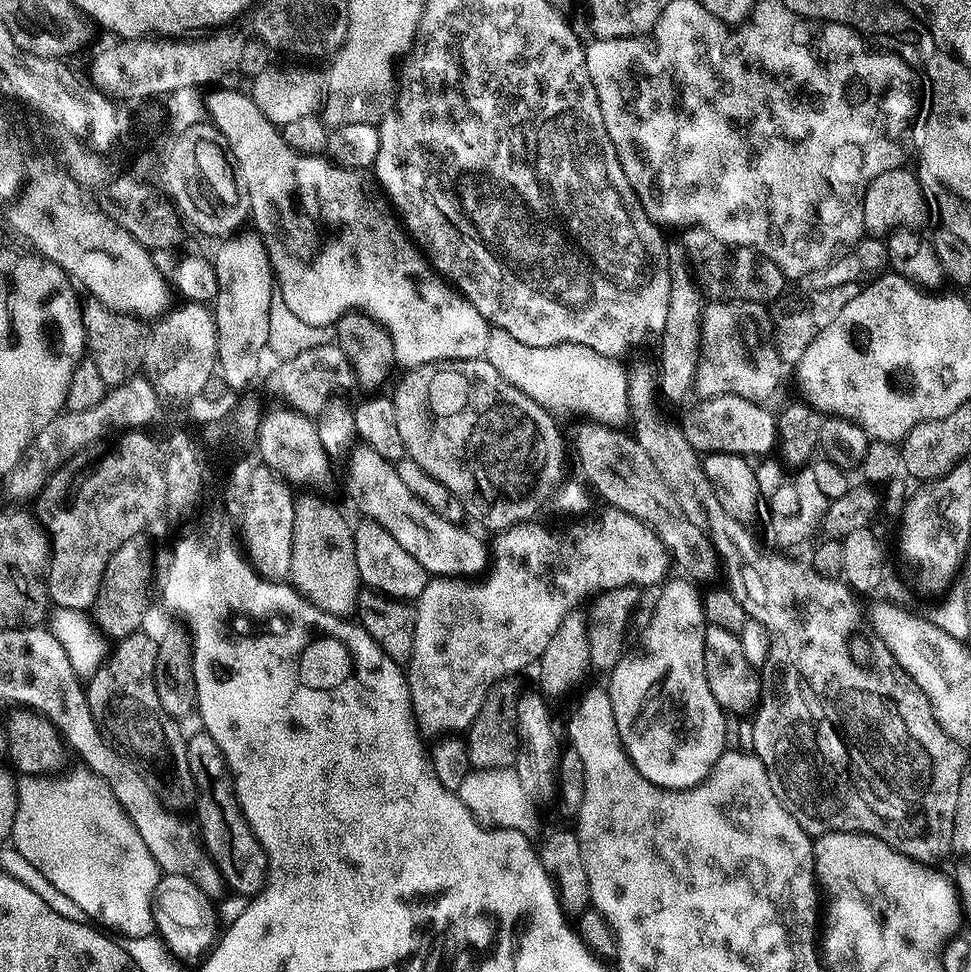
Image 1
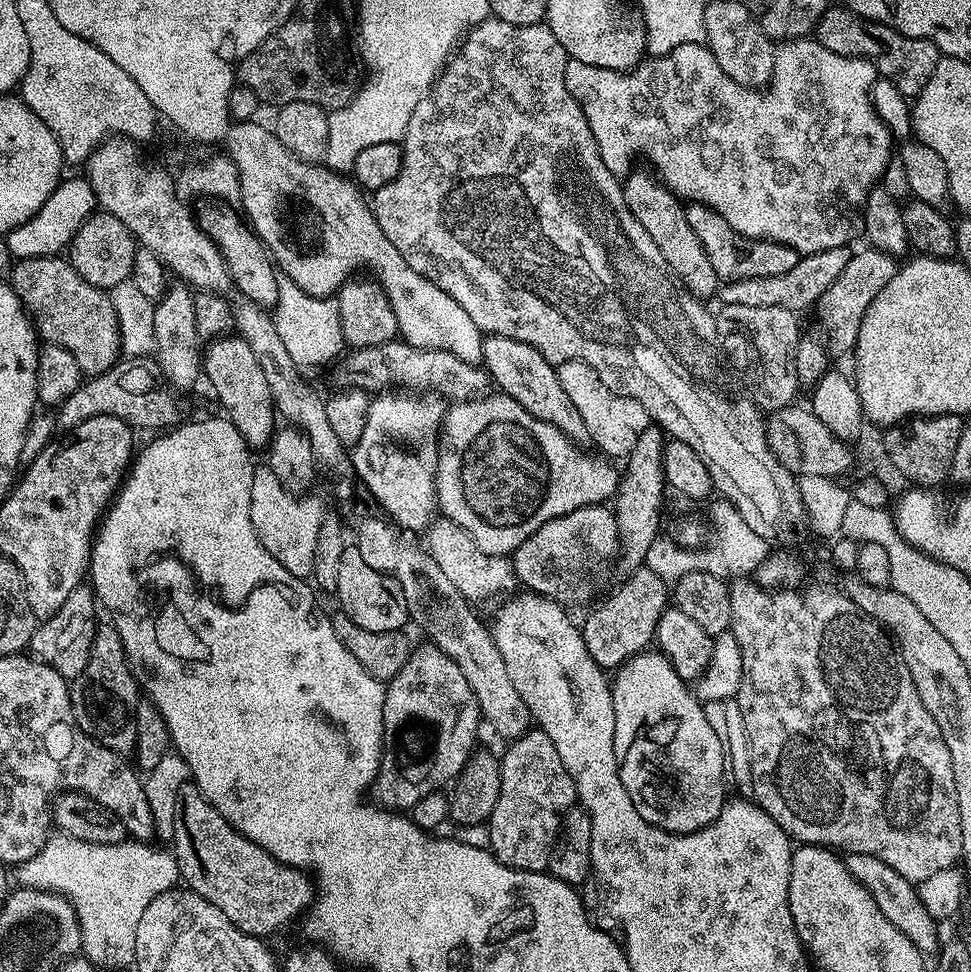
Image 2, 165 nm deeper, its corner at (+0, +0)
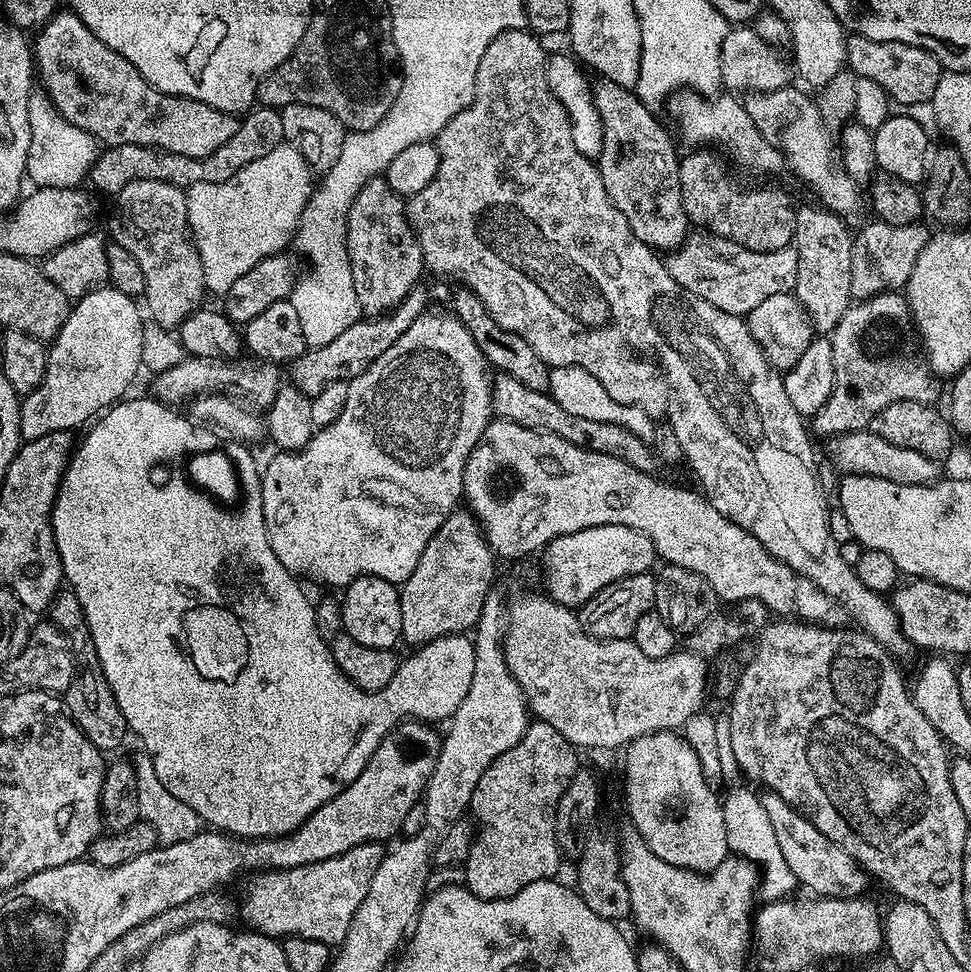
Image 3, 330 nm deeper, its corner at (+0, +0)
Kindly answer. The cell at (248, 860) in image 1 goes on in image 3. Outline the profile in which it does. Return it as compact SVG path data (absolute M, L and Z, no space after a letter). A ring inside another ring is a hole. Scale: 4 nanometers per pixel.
M383 843L354 846L334 858L326 858L322 862L314 862L306 866L293 868L269 868L257 870L247 877L244 884L244 901L238 904L238 912L249 929L263 932L265 936L283 938L301 936L314 938L329 946L339 946L346 938L346 930L350 930L350 922L354 922L354 914L358 914L358 906L362 906L362 898L366 898L366 890L370 890L370 882L374 878L374 870L382 862L386 851Z

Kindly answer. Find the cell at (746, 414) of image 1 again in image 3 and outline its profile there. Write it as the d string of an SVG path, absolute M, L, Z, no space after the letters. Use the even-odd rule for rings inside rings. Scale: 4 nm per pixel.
M871 430L833 436L827 444L828 456L840 474L886 478L886 482L898 482L906 486L935 484L942 476L941 465L937 461L926 454L918 454L918 450L910 450L906 446L894 446L894 442L886 442L886 438L874 434Z

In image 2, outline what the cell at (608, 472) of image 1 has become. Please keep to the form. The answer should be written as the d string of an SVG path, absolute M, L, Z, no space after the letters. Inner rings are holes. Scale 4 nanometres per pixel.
M485 335L482 354L484 355L482 364L491 383L495 387L497 384L500 387L497 389L503 395L518 402L527 412L534 414L534 418L542 422L550 422L550 426L562 430L562 434L566 434L566 438L570 438L574 443L581 446L589 443L590 433L586 422L582 422L582 414L578 414L578 406L574 406L566 390L562 390L556 373L557 365L542 358L542 354L534 350L534 346L505 336Z

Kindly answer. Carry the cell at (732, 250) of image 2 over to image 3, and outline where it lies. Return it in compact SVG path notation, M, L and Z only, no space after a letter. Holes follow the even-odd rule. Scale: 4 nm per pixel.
M700 146L689 152L692 152L689 156L680 156L678 170L682 206L688 215L689 225L713 232L730 242L738 242L738 246L746 246L746 250L759 252L782 250L795 241L796 208L782 189L772 184L760 184L757 188L739 184L732 177L733 169L726 163L725 157L711 147Z

